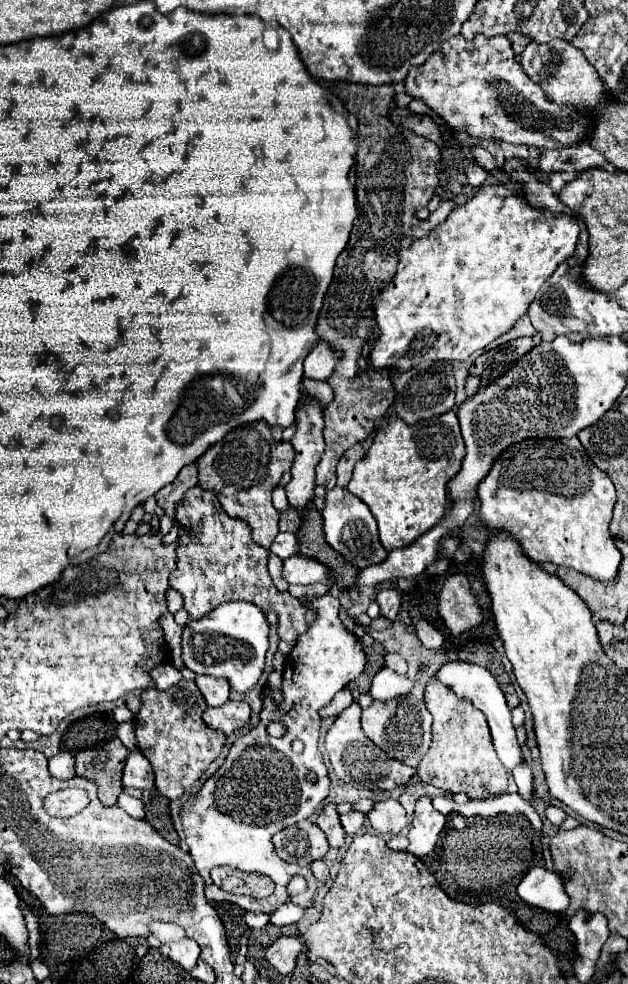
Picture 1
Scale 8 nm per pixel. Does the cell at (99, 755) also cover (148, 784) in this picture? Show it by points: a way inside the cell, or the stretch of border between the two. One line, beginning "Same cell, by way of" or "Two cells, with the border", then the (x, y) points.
Two cells, with the border (124, 790), (121, 783), (121, 779), (123, 769), (126, 763), (126, 758), (130, 755), (131, 751)

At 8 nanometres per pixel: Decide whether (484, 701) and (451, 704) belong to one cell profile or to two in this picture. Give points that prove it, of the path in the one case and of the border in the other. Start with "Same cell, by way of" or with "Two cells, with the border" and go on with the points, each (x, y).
Two cells, with the border (435, 677), (438, 682), (450, 688), (458, 698), (470, 701), (474, 708), (484, 713), (490, 727), (494, 748), (498, 754)

